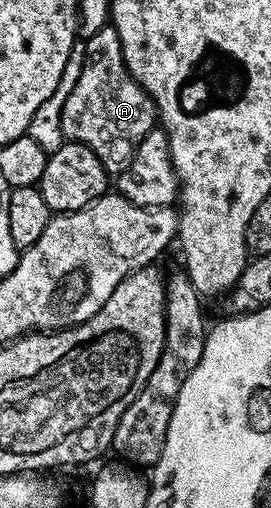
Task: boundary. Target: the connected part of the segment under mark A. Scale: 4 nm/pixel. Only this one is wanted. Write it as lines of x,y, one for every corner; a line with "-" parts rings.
113,26
97,30
97,34
86,37
85,62
81,66
81,78
77,86
69,90
65,106
61,110
61,130
68,141
89,146
108,173
118,174
127,167
138,150
139,143
156,127
157,113
151,95
131,77
131,71
123,57
123,47
119,32

